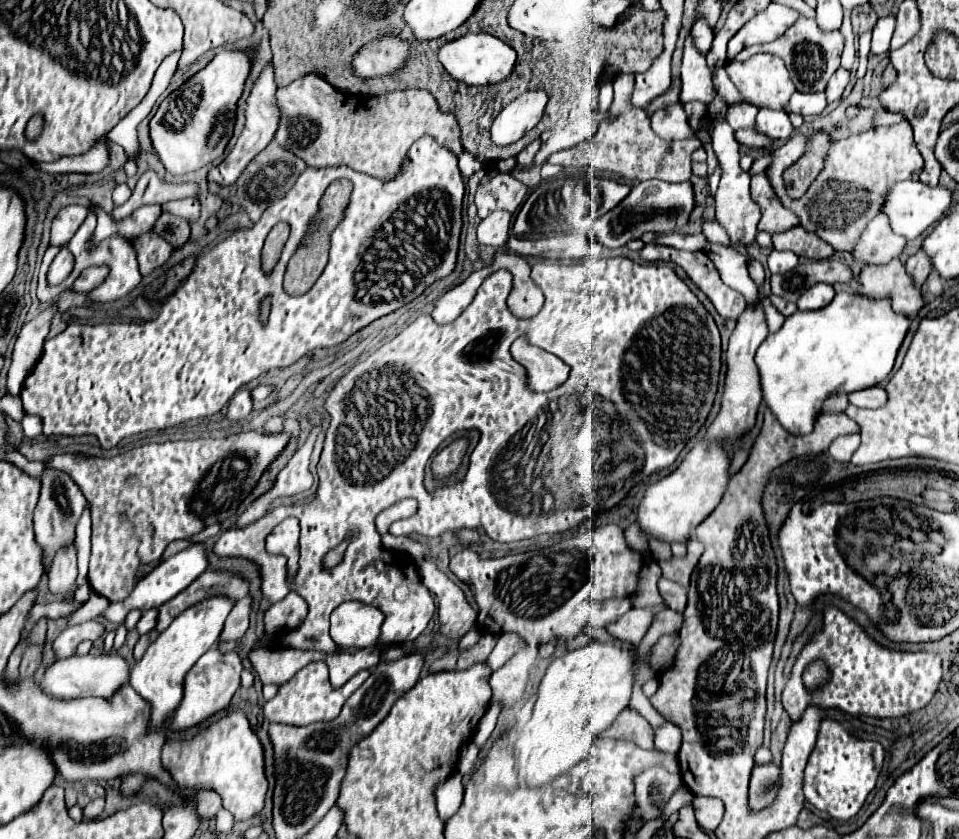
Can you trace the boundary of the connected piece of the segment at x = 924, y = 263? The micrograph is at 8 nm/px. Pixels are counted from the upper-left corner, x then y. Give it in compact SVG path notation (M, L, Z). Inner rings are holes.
M919 250L917 254L913 254L913 256L907 260L905 268L909 270L909 276L913 278L913 282L915 282L917 288L919 288L919 286L923 286L923 282L927 280L927 276L929 276L929 272L931 272L931 260L929 260L929 256L923 254L923 250Z

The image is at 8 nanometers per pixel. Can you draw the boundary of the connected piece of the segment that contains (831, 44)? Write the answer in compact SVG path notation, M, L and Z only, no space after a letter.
M801 16L783 36L779 36L777 40L773 40L769 44L743 48L735 56L735 60L745 60L747 56L753 56L757 52L769 52L769 54L781 56L785 60L791 80L799 92L821 92L821 90L825 90L831 74L839 68L839 58L843 52L843 36L839 32L825 34L825 30L821 30L815 20Z

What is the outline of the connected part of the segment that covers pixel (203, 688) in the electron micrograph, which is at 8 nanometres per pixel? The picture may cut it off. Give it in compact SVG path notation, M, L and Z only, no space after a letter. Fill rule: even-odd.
M238 647L226 654L219 652L219 650L213 650L213 648L209 652L205 652L195 662L193 670L187 674L187 678L185 678L185 696L183 696L179 708L175 710L175 714L173 714L167 728L171 732L181 732L189 726L197 726L199 722L205 722L213 714L225 710L229 706L233 694L239 688L241 670L243 670L243 666L241 666Z

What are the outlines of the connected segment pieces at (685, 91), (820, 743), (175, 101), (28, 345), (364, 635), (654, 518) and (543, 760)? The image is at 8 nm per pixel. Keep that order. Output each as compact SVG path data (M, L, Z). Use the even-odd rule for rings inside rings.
M689 30L689 34L687 34L687 38L685 38L685 54L683 54L683 66L681 66L681 102L689 102L689 100L703 100L703 102L711 102L713 98L715 98L715 88L713 88L713 82L711 82L711 70L709 70L709 66L707 66L707 62L705 62L705 54L701 54L699 52L699 48L695 46L695 36L691 34L691 30Z
M821 726L815 750L811 752L809 762L805 766L805 798L817 810L826 812L831 818L849 821L863 806L867 794L875 788L879 772L883 768L883 758L883 746L873 746L873 740L861 740L857 736L851 736L843 726ZM835 788L839 788L839 792L835 792Z
M219 52L203 70L161 102L149 122L149 134L153 148L169 174L181 176L199 170L225 152L233 134L235 102L243 92L249 68L251 64L245 52Z
M47 308L21 328L17 342L15 342L9 374L7 374L7 388L11 394L19 394L25 378L31 374L35 360L39 352L43 350L43 340L49 332L51 314L53 314L53 308Z
M348 601L339 605L331 614L331 638L341 648L381 648L377 642L383 614L373 606L359 601Z
M703 440L665 478L651 484L637 508L637 524L647 538L685 544L693 530L715 510L729 482L729 456L721 446L707 446Z
M591 642L551 662L541 680L531 720L521 728L519 738L515 742L519 754L519 780L523 786L541 788L589 756L589 750L593 742L599 738L599 734L605 732L613 724L613 720L621 714L621 710L629 706L631 686L633 686L633 672L631 672L633 660L635 654L629 650L621 650L617 644Z

